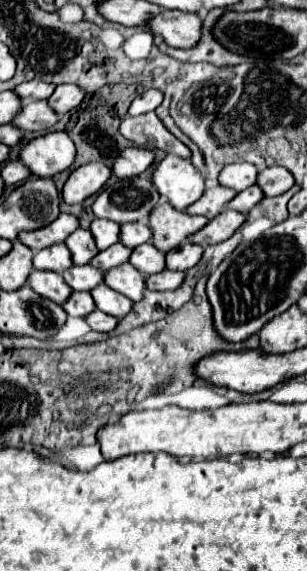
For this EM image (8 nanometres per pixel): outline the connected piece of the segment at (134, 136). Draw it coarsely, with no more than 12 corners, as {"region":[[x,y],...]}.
{"region":[[155,112],[127,116],[121,134],[143,148],[191,158]]}

